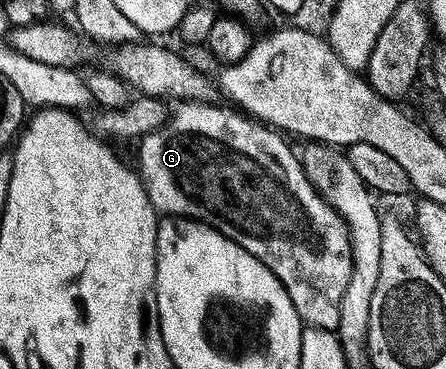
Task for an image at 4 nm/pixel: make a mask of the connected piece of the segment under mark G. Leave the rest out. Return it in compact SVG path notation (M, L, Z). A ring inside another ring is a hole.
M180 103L179 112L172 111L159 131L138 141L137 171L149 202L156 213L202 220L237 242L237 246L249 250L249 254L269 266L281 286L285 286L304 325L335 332L339 326L339 303L345 294L345 286L349 286L353 266L346 222L310 184L296 149L291 149L278 131L242 111L219 107L218 103Z

